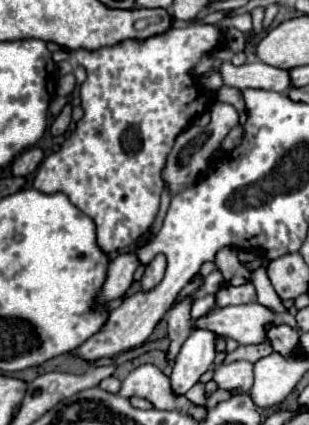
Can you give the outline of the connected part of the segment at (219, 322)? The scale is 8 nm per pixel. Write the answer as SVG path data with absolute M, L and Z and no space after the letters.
M259 303L231 305L225 309L211 309L195 327L207 327L223 337L233 337L239 345L269 343L267 325L279 325L277 313Z

